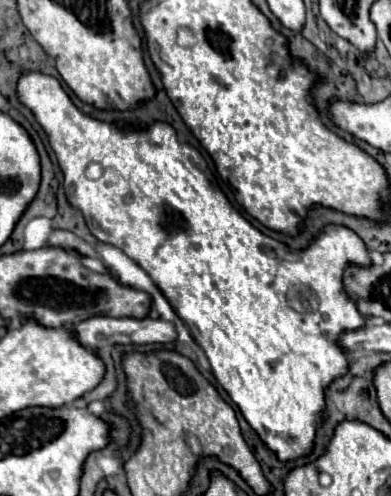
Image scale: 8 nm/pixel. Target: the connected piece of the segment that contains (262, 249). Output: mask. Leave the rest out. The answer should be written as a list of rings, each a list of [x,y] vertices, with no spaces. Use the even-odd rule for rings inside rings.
[[[28,72],[28,74],[24,74],[18,80],[18,98],[20,98],[22,104],[26,104],[34,112],[36,120],[46,130],[50,146],[56,152],[58,164],[60,164],[60,168],[64,172],[66,196],[68,196],[72,206],[82,210],[90,232],[100,242],[112,244],[118,250],[122,250],[128,258],[132,258],[156,282],[156,286],[162,290],[162,294],[172,304],[176,314],[188,324],[196,344],[206,352],[208,362],[212,366],[214,378],[228,392],[232,402],[240,408],[242,416],[246,418],[250,428],[258,434],[258,438],[266,444],[266,448],[272,450],[280,462],[294,462],[298,458],[308,456],[314,450],[314,432],[322,424],[322,420],[326,418],[326,388],[336,378],[342,378],[350,370],[350,362],[352,362],[350,360],[350,352],[346,352],[344,348],[338,346],[338,336],[342,336],[342,332],[348,332],[348,330],[354,330],[354,328],[362,328],[366,324],[366,320],[368,320],[366,316],[362,316],[358,312],[358,308],[354,308],[354,300],[350,300],[350,296],[346,296],[346,292],[342,292],[342,272],[346,272],[346,264],[370,264],[372,258],[368,254],[366,244],[352,230],[348,230],[344,226],[326,226],[324,232],[304,252],[292,252],[282,242],[264,236],[258,228],[252,228],[252,224],[248,224],[248,220],[228,202],[224,192],[216,184],[212,184],[212,174],[208,172],[206,160],[202,158],[202,154],[196,148],[192,148],[190,144],[180,144],[172,126],[156,122],[154,126],[150,126],[150,130],[132,132],[132,130],[118,130],[116,126],[104,124],[100,120],[92,120],[90,116],[82,114],[72,104],[72,100],[62,90],[62,86],[60,86],[60,82],[56,78],[44,76],[40,72]],[[90,162],[98,162],[104,168],[104,172],[102,172],[102,176],[98,180],[88,180],[84,176],[84,170],[90,166]]]

